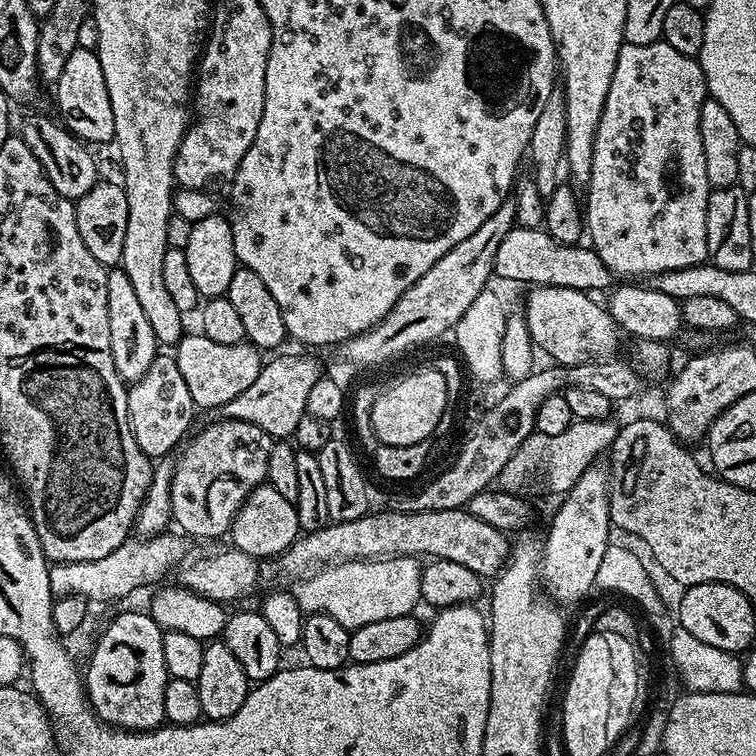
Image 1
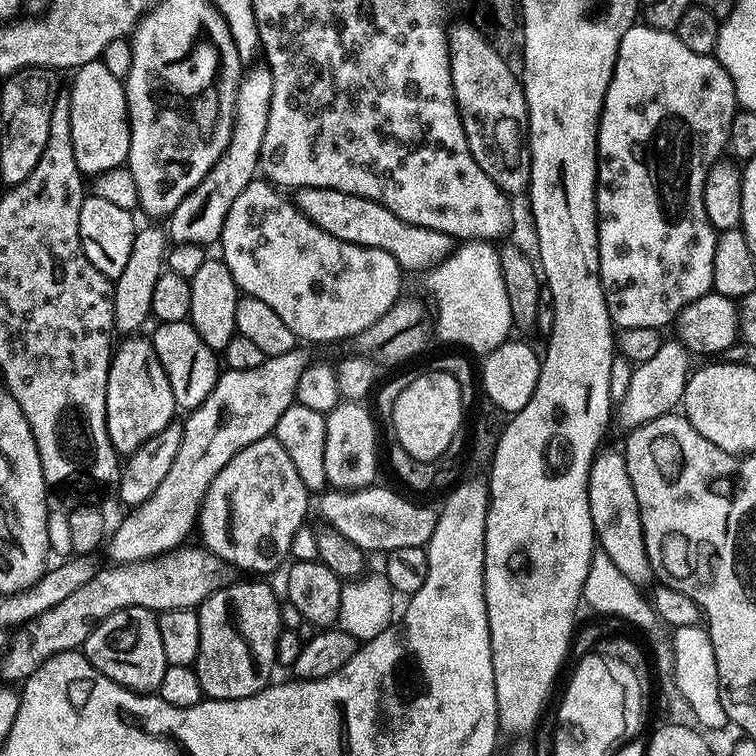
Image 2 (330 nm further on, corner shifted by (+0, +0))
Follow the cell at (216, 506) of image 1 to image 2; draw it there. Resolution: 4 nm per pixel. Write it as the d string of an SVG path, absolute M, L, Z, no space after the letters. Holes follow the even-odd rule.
M269 434L258 442L246 444L242 450L238 450L238 454L234 454L234 458L230 458L230 462L226 462L226 466L222 466L222 470L218 470L208 493L204 495L198 528L204 531L207 551L220 557L225 565L233 569L241 568L244 572L272 572L289 559L295 532L306 524L304 515L308 512L308 499L308 487L302 478L298 478L298 470L294 470L290 454L282 450L282 442L278 442L275 435Z

